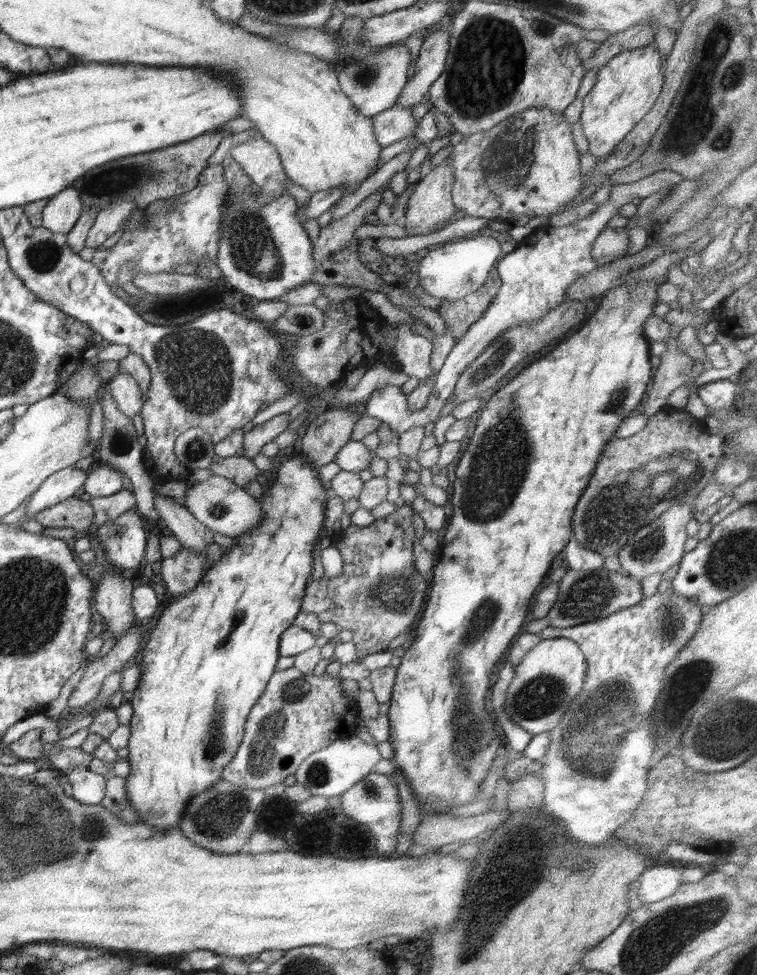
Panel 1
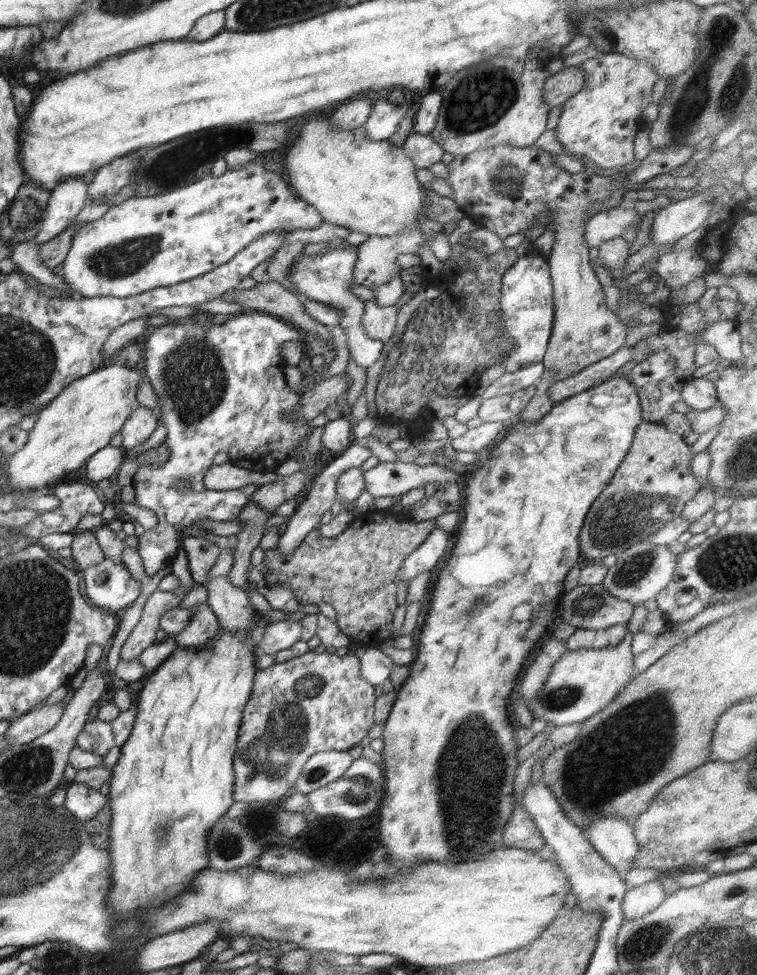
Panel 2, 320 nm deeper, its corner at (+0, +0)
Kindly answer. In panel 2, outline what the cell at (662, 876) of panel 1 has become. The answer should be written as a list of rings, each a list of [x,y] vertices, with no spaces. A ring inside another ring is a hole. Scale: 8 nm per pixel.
[[[660,877],[648,884],[631,886],[623,898],[622,908],[625,922],[635,918],[642,918],[654,912],[662,904],[666,895]]]

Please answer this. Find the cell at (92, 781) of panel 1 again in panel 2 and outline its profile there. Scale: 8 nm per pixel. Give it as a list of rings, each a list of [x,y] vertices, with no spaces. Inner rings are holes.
[[[68,783],[63,805],[77,820],[85,822],[94,818],[107,804],[109,798],[99,790],[82,784]]]

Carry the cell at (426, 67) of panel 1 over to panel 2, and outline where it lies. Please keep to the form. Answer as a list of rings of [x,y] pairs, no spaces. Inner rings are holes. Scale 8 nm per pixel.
[[[385,95],[378,96],[368,120],[363,124],[366,140],[389,140],[397,131],[398,125],[408,109],[417,103],[419,97],[408,95],[406,103],[396,104],[388,101]]]

